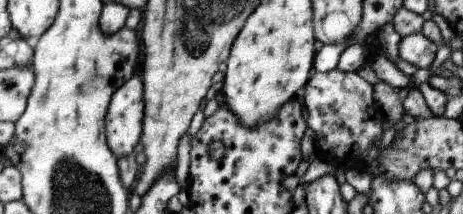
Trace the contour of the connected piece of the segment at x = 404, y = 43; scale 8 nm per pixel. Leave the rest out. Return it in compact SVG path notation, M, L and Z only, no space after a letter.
M421 32L402 37L398 44L398 56L418 69L430 69L439 45L427 39Z

